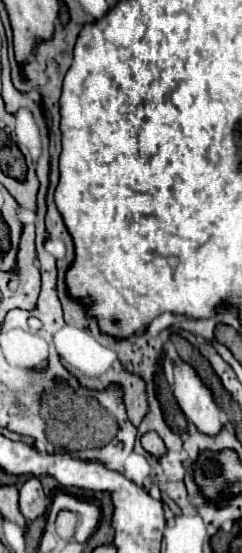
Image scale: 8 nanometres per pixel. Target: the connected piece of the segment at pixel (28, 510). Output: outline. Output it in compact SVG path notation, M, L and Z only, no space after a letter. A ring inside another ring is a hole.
M37 477L27 479L19 489L19 511L27 521L41 517L47 509L47 495Z

